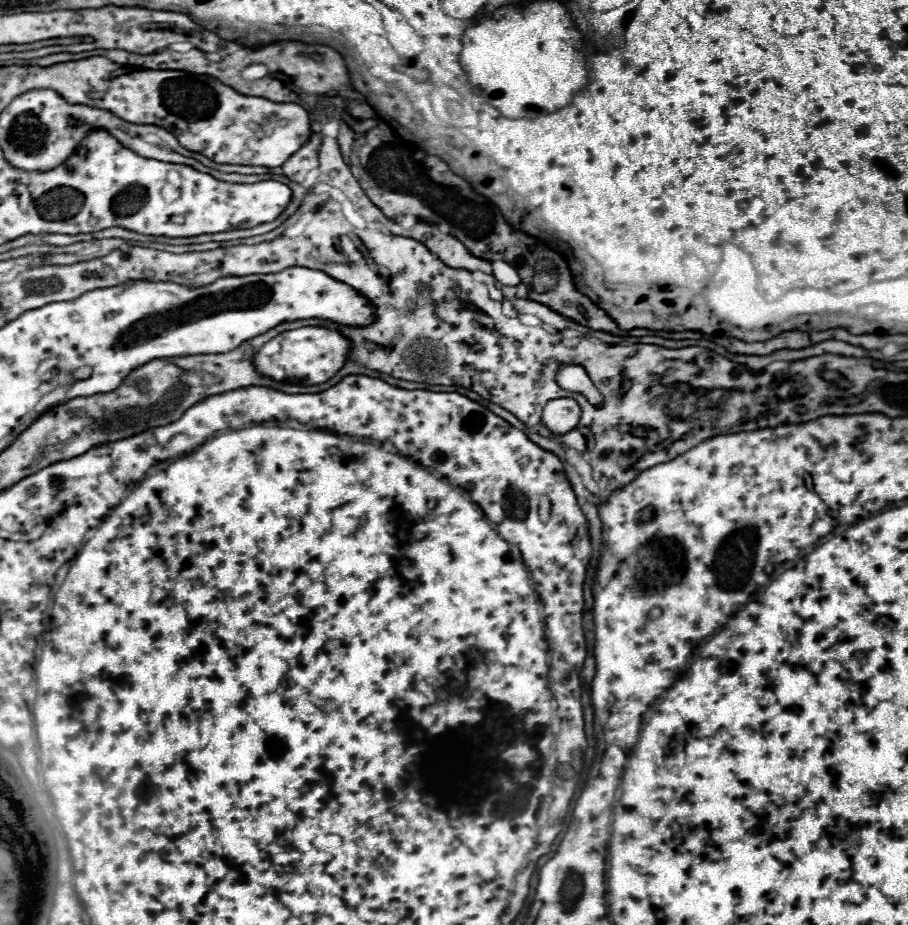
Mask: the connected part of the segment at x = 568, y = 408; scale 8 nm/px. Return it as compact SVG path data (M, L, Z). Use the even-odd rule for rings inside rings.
M556 398L544 406L542 422L554 434L566 434L578 426L580 406L572 398Z

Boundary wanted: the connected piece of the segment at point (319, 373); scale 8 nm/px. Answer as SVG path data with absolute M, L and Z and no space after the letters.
M304 326L298 330L288 330L266 342L258 354L254 356L256 368L274 380L288 380L298 384L322 384L330 380L348 360L350 356L350 342L346 336L342 336L336 328L324 328L324 326Z

